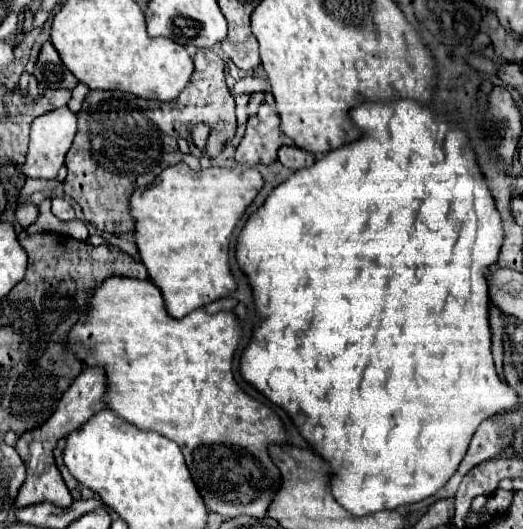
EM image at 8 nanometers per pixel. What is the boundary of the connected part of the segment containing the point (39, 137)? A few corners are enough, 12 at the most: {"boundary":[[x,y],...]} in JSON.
{"boundary":[[67,106],[37,116],[23,174],[53,180],[77,132]]}

